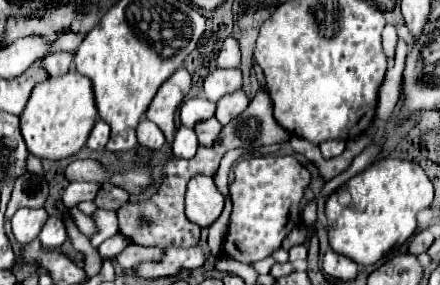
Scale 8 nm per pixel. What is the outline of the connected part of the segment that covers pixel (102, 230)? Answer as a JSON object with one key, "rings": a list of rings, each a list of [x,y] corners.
{"rings":[[[98,209],[96,213],[94,213],[94,221],[96,221],[96,225],[98,225],[98,233],[90,239],[92,241],[92,247],[96,247],[98,249],[98,245],[102,243],[102,241],[106,241],[108,237],[113,237],[119,231],[118,219],[115,211],[104,211],[104,209]]]}

